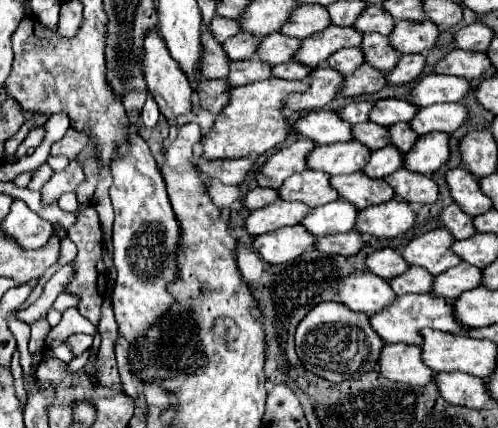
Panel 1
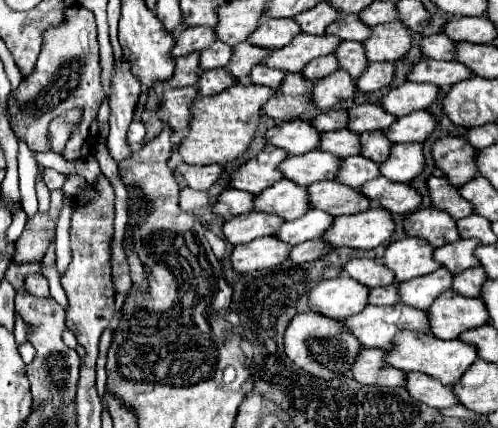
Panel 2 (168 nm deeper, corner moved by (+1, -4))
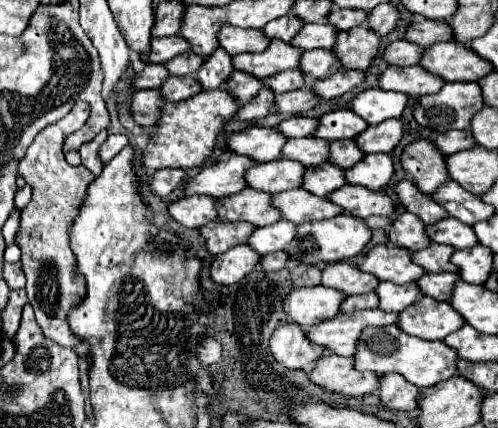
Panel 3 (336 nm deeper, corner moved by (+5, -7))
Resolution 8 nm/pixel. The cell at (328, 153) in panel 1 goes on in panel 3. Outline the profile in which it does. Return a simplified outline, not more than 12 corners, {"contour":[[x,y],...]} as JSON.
{"contour":[[292,159],[256,163],[248,187],[270,195],[302,187],[306,165]]}

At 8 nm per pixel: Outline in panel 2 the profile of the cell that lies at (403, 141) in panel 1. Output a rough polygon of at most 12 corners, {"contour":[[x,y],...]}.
{"contour":[[380,130],[360,134],[360,156],[380,164],[392,144]]}

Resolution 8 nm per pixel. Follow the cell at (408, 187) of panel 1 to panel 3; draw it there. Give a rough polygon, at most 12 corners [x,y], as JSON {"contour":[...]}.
{"contour":[[346,185],[328,195],[360,219],[394,215],[384,191]]}

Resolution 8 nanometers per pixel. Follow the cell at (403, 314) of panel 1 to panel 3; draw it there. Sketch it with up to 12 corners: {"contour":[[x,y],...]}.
{"contour":[[382,309],[338,313],[308,339],[336,355],[356,355],[366,327],[398,325]]}

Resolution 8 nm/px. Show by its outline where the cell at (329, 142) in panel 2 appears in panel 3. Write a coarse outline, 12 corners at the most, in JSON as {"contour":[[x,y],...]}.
{"contour":[[320,137],[288,139],[286,159],[326,163],[330,143]]}

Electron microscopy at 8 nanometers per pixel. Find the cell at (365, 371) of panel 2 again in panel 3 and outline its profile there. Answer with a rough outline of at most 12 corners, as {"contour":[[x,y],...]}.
{"contour":[[324,355],[312,383],[342,395],[376,393],[380,377],[354,357]]}

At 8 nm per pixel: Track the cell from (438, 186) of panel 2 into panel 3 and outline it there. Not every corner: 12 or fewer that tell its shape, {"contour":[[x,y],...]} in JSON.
{"contour":[[412,179],[396,187],[400,203],[426,225],[450,217]]}

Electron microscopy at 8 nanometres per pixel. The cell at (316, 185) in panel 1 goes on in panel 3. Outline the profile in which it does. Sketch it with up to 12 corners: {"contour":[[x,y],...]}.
{"contour":[[252,187],[220,203],[222,221],[266,227],[282,219],[272,195]]}

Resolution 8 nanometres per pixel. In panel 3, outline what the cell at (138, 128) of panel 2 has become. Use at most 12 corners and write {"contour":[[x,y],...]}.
{"contour":[[108,135],[100,157],[108,163],[128,145],[126,135]]}

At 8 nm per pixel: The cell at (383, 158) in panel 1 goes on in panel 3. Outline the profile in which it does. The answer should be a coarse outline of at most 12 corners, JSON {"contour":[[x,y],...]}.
{"contour":[[334,163],[306,169],[302,187],[318,197],[346,185],[346,173]]}

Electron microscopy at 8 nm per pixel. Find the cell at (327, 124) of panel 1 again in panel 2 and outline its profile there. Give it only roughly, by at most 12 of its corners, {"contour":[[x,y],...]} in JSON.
{"contour":[[304,120],[280,122],[266,142],[288,154],[318,146],[320,134]]}

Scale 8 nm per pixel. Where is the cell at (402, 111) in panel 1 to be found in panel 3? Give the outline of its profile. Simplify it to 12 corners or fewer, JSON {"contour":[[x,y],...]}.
{"contour":[[354,111],[322,115],[318,137],[328,141],[360,135],[368,123]]}

